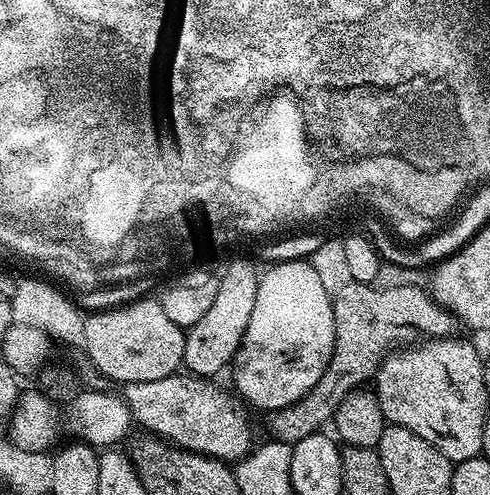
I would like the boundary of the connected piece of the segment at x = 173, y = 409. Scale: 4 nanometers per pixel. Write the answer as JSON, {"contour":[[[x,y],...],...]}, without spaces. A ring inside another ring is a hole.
{"contour":[[[178,373],[166,376],[165,379],[141,380],[124,382],[121,387],[123,401],[130,409],[132,420],[153,434],[191,453],[201,453],[203,456],[215,457],[219,460],[233,463],[249,455],[253,441],[253,425],[248,412],[248,406],[230,390],[215,385],[208,378],[196,377],[194,374]]]}

